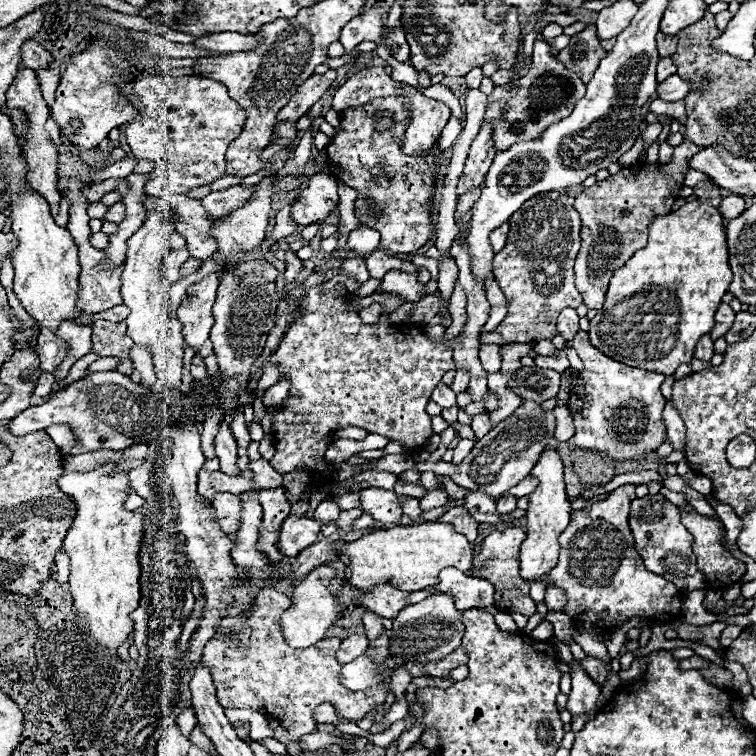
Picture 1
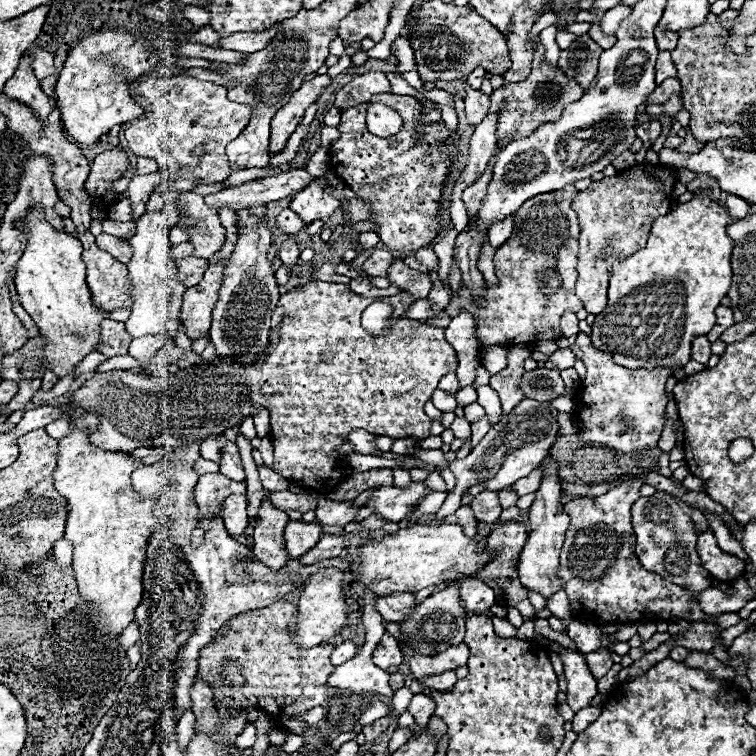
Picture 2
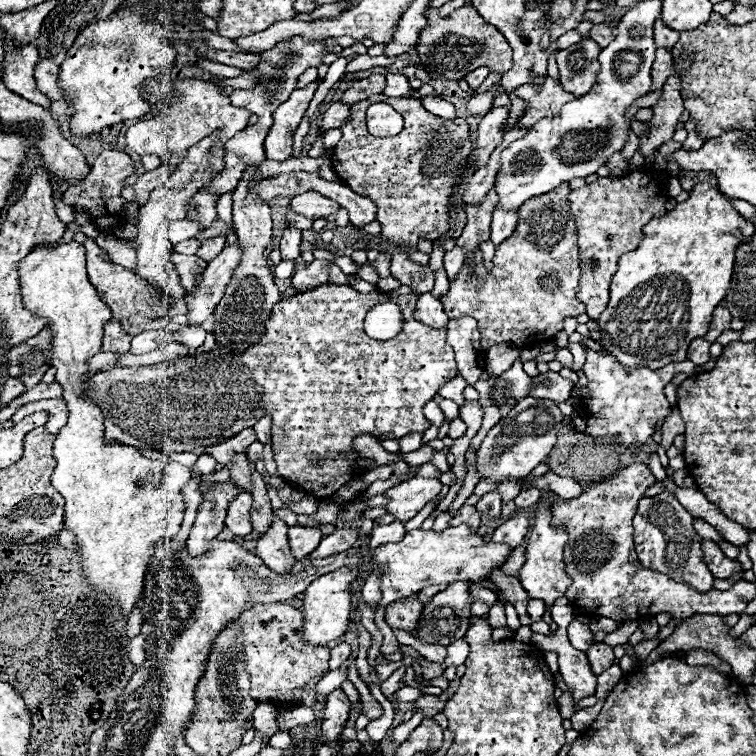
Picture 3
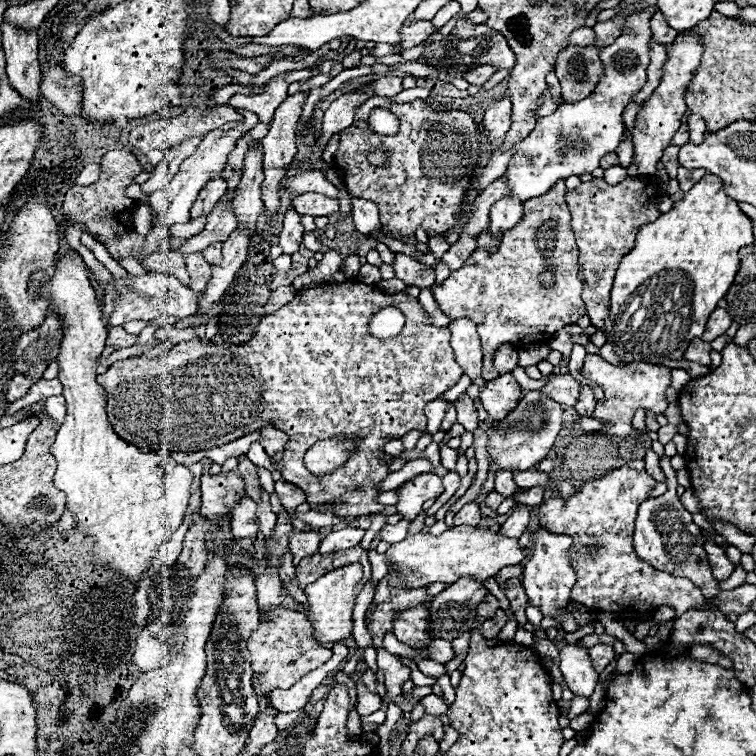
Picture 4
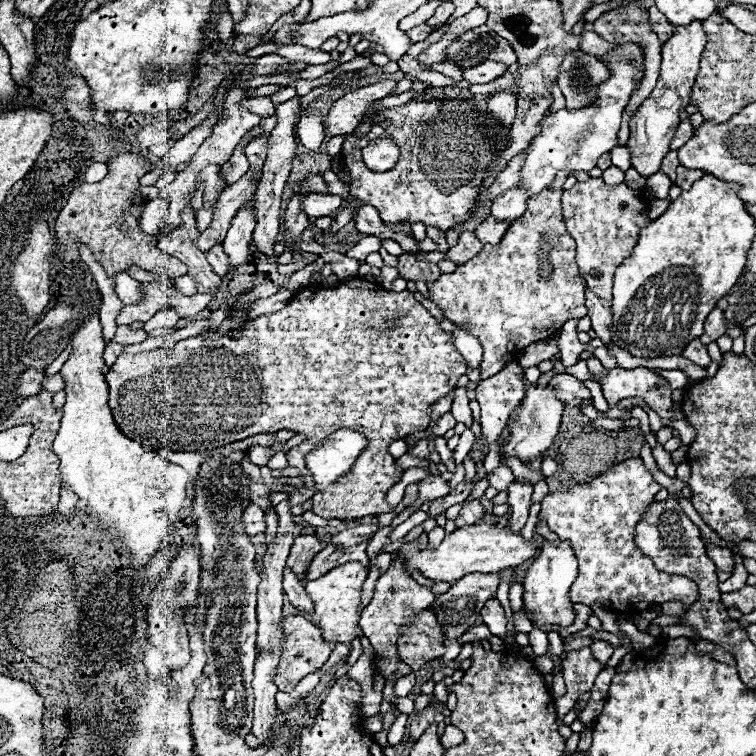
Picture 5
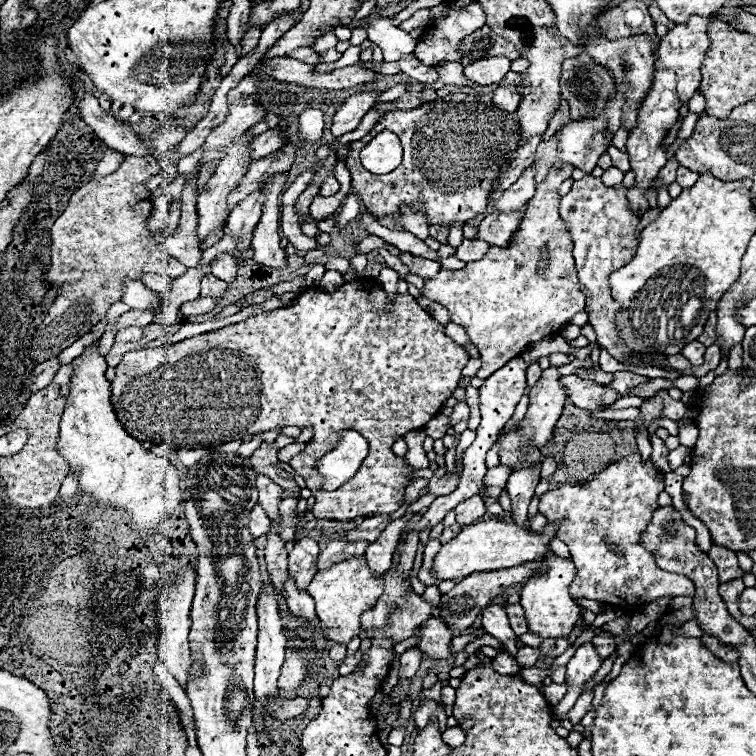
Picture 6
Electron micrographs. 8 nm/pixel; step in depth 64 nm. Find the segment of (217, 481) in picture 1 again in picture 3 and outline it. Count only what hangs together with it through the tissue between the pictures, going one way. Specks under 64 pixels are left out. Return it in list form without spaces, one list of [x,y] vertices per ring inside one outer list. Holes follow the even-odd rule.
[[[230,482],[218,484],[214,490],[204,494],[204,502],[198,510],[196,522],[194,522],[188,542],[186,542],[188,544],[186,550],[190,556],[204,554],[208,550],[208,540],[214,540],[222,532],[228,504],[230,504],[232,496],[236,496],[236,494],[238,494],[238,488]]]

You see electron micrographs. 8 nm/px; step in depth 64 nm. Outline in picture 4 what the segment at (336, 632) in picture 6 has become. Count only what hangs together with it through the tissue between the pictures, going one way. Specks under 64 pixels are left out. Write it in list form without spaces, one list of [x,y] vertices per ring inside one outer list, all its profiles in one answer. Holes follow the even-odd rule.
[[[350,564],[350,566],[342,566],[342,568],[336,568],[332,572],[320,576],[316,582],[312,582],[304,588],[304,592],[308,596],[308,612],[310,612],[308,618],[312,622],[316,640],[340,642],[340,640],[346,640],[352,636],[352,610],[354,610],[354,602],[356,602],[354,588],[362,578],[364,578],[362,566]]]

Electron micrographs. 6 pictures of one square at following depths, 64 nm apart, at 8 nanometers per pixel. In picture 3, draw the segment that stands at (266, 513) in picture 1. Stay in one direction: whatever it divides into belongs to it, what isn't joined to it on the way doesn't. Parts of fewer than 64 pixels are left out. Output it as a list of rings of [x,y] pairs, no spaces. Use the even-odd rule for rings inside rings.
[[[274,516],[274,524],[270,526],[270,530],[266,534],[262,534],[258,538],[258,546],[256,546],[256,554],[276,574],[290,572],[292,570],[292,562],[296,562],[292,552],[290,552],[290,548],[288,548],[286,530],[288,530],[286,522]]]

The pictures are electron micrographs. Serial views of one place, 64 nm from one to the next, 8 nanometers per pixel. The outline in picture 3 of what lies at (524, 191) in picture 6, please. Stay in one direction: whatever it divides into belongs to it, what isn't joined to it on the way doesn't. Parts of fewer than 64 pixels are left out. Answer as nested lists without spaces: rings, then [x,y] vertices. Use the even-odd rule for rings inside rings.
[[[494,208],[492,212],[492,232],[490,240],[494,244],[502,244],[508,236],[512,236],[514,228],[518,224],[518,210],[504,210],[504,208]]]

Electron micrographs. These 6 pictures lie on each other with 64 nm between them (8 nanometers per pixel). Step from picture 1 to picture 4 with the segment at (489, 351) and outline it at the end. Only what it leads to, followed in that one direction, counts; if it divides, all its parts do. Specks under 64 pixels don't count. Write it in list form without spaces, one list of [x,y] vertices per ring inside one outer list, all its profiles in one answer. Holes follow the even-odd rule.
[[[504,344],[494,354],[494,364],[500,374],[512,372],[518,366],[518,350],[512,344]]]

